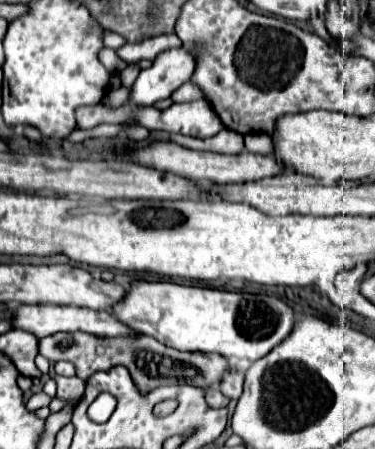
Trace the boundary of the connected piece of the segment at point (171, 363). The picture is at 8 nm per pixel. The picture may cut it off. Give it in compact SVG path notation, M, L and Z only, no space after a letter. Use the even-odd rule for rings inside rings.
M55 333L39 341L39 353L49 361L71 361L77 367L77 375L81 379L91 377L95 371L107 371L115 365L123 365L129 369L131 377L143 393L147 389L155 389L159 385L195 385L201 389L219 387L221 379L233 369L233 365L215 353L183 353L159 343L153 337L139 337L139 341L99 341L95 337L87 337L87 333Z

